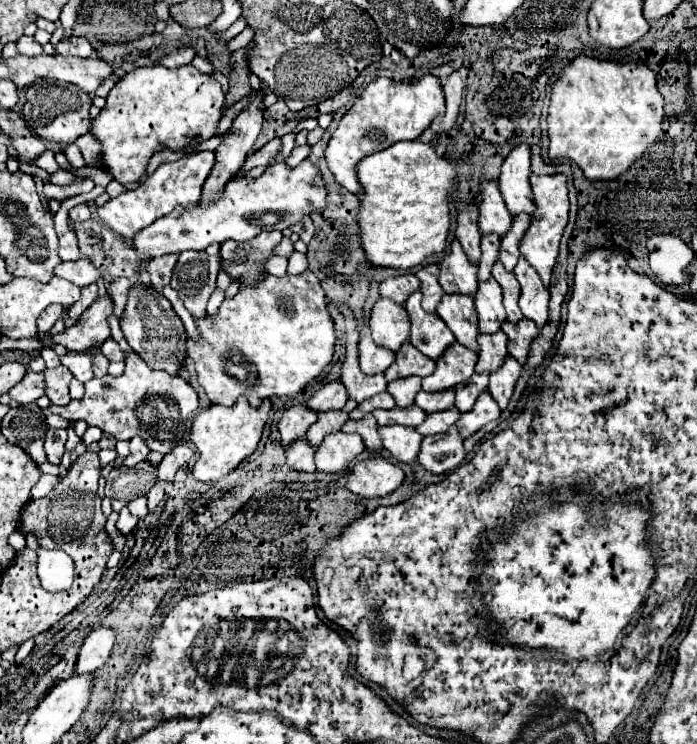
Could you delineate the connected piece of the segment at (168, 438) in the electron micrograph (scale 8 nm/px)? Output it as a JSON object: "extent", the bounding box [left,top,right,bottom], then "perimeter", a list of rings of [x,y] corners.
{"extent":[50,351,198,455],"perimeter":[[[130,351],[124,361],[126,373],[120,377],[106,375],[102,379],[90,379],[84,383],[86,391],[82,399],[70,401],[66,406],[52,405],[50,413],[74,421],[84,419],[88,425],[100,427],[118,441],[130,441],[138,435],[150,449],[164,455],[182,441],[188,423],[198,411],[198,395],[182,377],[172,377],[168,371],[152,371],[134,351]]]}

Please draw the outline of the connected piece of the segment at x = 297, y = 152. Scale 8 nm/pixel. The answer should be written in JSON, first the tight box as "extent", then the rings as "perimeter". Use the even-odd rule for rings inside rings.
{"extent":[284,145,310,169],"perimeter":[[[302,145],[302,147],[294,147],[294,151],[290,153],[290,157],[284,161],[290,169],[294,169],[300,161],[304,161],[306,157],[308,157],[308,153],[310,153],[310,145]]]}

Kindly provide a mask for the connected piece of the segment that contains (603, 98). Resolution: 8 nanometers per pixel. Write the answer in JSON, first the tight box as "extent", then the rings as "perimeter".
{"extent":[548,55,664,181],"perimeter":[[[586,55],[574,57],[552,85],[548,107],[550,161],[574,161],[590,181],[610,181],[622,175],[642,153],[656,143],[664,117],[662,95],[656,89],[656,73],[644,63],[616,63]]]}

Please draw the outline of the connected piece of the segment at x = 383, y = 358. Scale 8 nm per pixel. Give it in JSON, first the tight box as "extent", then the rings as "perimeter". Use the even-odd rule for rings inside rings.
{"extent":[358,331,394,375],"perimeter":[[[368,331],[362,333],[358,349],[360,349],[360,369],[368,375],[386,371],[388,365],[392,365],[392,361],[394,361],[394,351],[376,345]]]}

